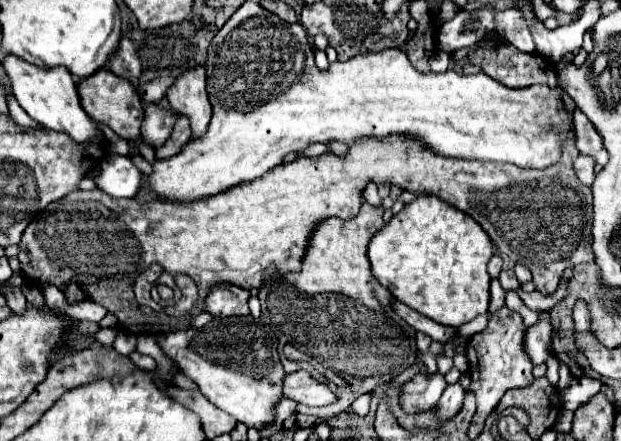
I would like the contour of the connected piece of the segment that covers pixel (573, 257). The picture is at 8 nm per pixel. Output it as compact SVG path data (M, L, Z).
M574 134L570 142L566 142L562 162L546 170L524 170L498 162L458 162L456 158L438 158L436 154L426 154L422 146L414 146L414 142L402 142L402 138L398 138L398 142L356 142L354 146L350 146L346 158L340 158L336 154L308 158L300 154L294 162L280 164L278 168L266 172L254 182L242 182L216 196L206 196L194 202L150 200L146 204L138 204L134 198L110 198L98 188L92 192L76 190L62 200L60 210L44 210L34 216L18 244L18 260L26 274L26 284L36 284L38 288L54 284L56 288L64 290L66 284L74 282L84 290L90 302L102 304L110 314L118 318L118 324L124 326L124 330L128 330L130 334L162 334L162 328L178 330L186 328L188 322L182 324L184 318L170 318L162 312L154 312L152 308L138 306L132 286L134 280L152 264L162 266L162 274L172 274L172 280L158 279L154 286L160 284L172 288L176 301L182 295L173 281L175 274L188 274L200 284L200 274L204 270L226 270L228 284L238 284L246 290L260 288L260 280L268 272L286 274L290 270L298 270L302 254L306 250L306 242L310 238L310 230L314 230L316 222L328 216L338 216L344 220L352 218L360 210L362 190L368 182L390 182L414 194L434 194L450 206L472 216L486 230L486 234L492 238L502 254L530 268L538 292L552 294L558 286L558 278L562 278L568 266L594 262L594 252L590 248L592 192L576 178L572 166L574 156L578 156L578 150L574 146Z

